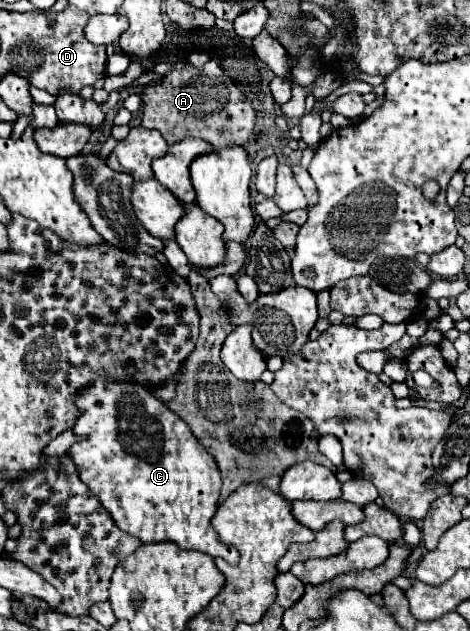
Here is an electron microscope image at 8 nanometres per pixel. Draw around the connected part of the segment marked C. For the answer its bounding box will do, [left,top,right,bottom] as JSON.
[67,381,239,563]

